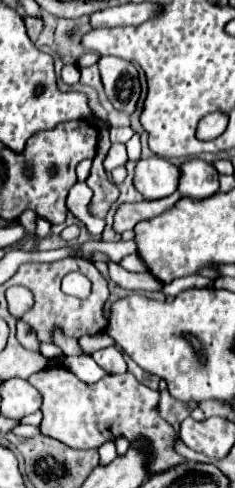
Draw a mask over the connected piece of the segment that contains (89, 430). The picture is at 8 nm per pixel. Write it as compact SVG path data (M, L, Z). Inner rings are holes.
M52 366L40 370L28 378L28 382L40 390L44 396L42 414L44 420L40 424L42 434L52 436L72 448L98 448L106 440L116 440L126 436L130 442L138 436L146 436L150 444L150 470L162 472L170 466L176 466L184 458L180 458L174 448L174 428L160 418L156 404L159 404L159 391L150 390L140 384L130 372L120 376L106 376L96 384L82 382L76 374L72 374L64 366ZM130 420L130 422L128 422Z

